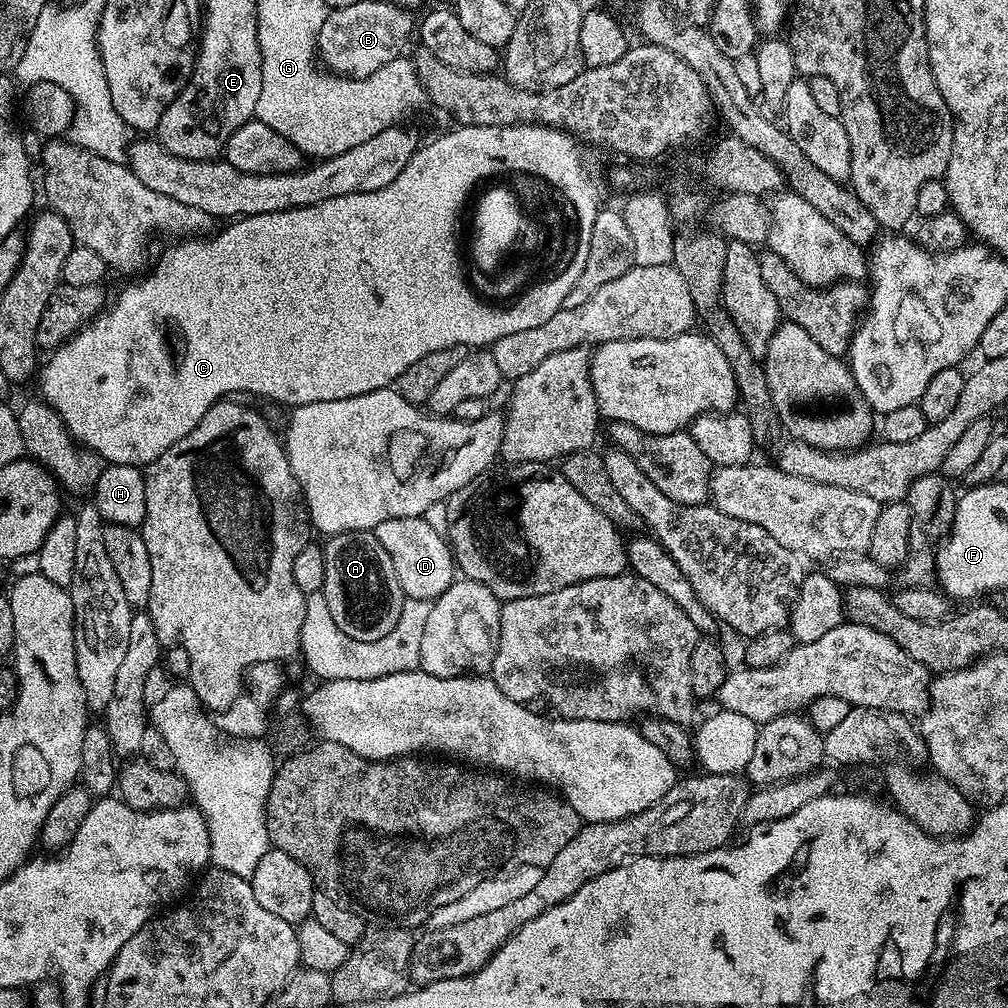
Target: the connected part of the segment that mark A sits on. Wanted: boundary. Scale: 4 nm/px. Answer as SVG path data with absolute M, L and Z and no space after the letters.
M375 531L337 532L325 540L328 541L323 541L322 547L326 576L322 591L334 626L354 638L354 642L378 642L378 638L386 638L394 630L398 614L402 614L406 597Z

